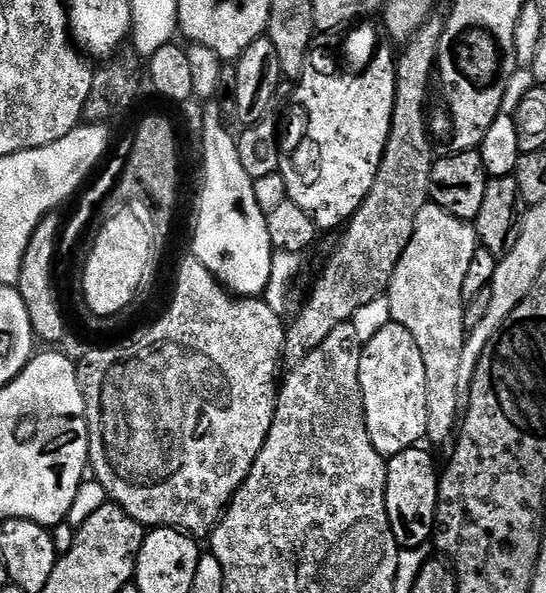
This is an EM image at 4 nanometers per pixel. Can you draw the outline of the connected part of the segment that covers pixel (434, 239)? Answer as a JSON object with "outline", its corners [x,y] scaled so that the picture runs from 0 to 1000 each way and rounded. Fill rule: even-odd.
{"outline":[[[780,342],[766,354],[755,403],[740,417],[740,430],[733,430],[714,467],[711,503],[720,546],[755,558],[762,585],[777,599],[786,742],[813,742],[824,728],[833,728],[842,710],[839,641],[846,636],[846,602],[855,600],[857,567],[846,492],[874,427],[879,427],[879,408],[866,378],[844,373],[802,346]]]}

